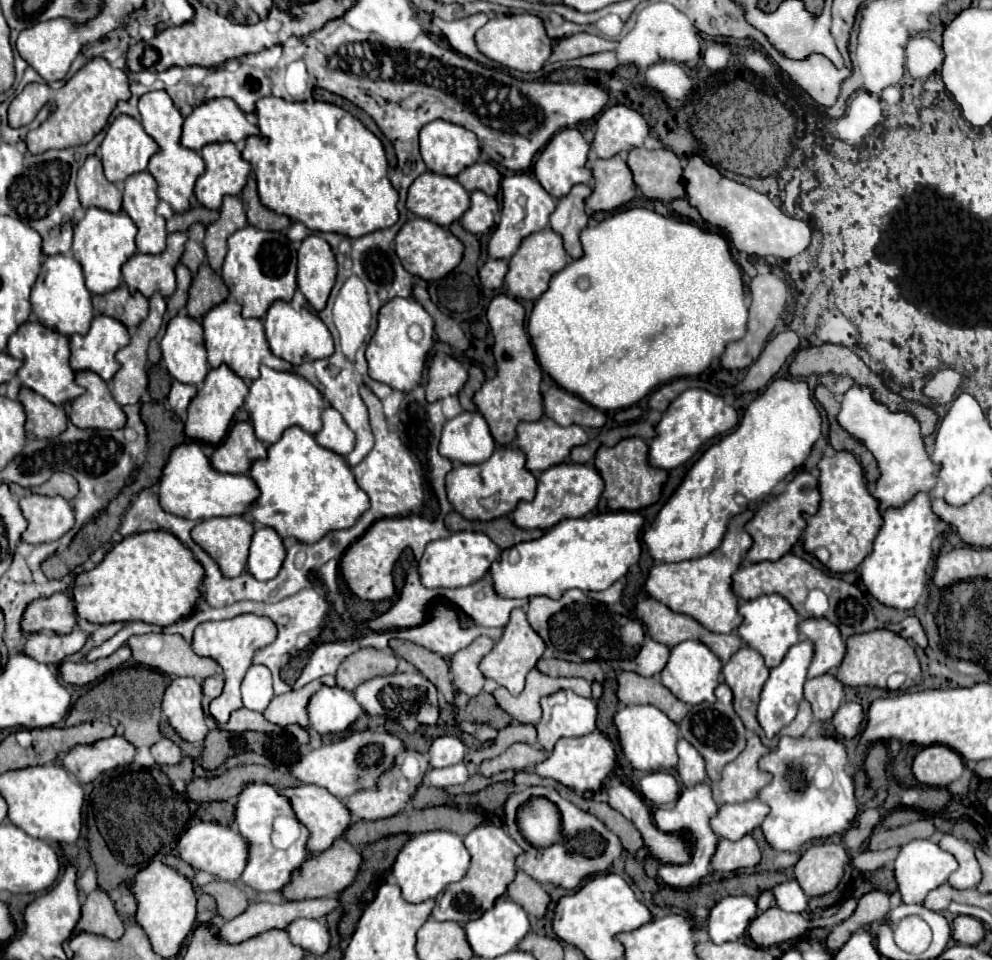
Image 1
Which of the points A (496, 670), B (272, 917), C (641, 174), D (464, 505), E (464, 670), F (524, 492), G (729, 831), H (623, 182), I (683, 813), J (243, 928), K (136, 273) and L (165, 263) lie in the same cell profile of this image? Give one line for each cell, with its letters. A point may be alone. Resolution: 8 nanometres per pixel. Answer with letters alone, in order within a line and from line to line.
A
B J
C
D F
E
G
H
I
K L

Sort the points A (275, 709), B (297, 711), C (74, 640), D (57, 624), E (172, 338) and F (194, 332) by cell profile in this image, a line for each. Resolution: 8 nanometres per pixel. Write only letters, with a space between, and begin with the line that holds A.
A B
C
D
E F

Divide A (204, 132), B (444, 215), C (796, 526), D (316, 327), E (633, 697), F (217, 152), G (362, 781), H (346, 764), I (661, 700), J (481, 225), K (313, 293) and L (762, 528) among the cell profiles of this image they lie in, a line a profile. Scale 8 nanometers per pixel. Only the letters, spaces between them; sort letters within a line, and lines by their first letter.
A
B
C L
D
E I
F
G H
J
K

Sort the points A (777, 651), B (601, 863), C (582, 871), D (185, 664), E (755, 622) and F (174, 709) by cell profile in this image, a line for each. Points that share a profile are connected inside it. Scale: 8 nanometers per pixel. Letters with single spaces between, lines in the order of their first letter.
A E
B C
D
F

